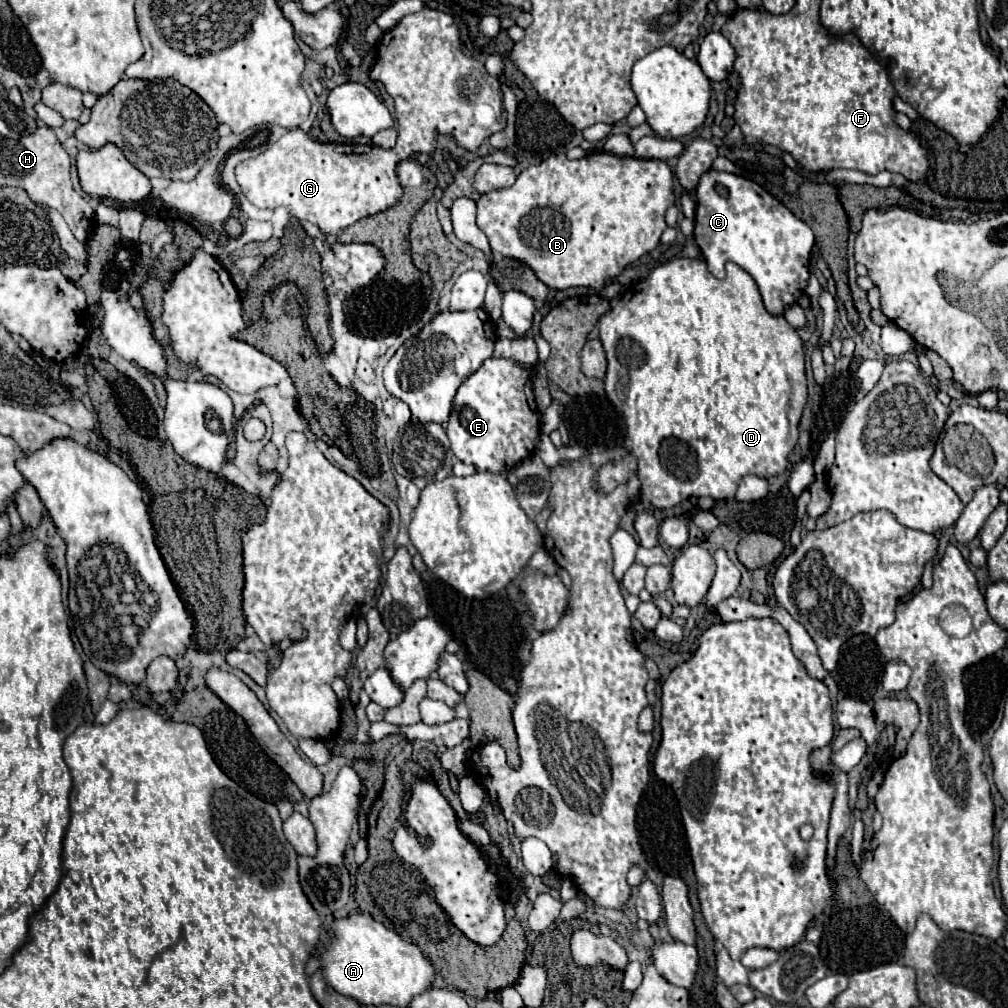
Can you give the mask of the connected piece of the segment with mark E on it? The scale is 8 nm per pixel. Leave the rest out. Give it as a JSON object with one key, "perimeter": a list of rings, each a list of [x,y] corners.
{"perimeter":[[[507,358],[485,360],[483,366],[459,386],[447,420],[447,436],[455,458],[459,458],[465,464],[475,464],[479,470],[487,470],[487,472],[511,470],[519,460],[531,456],[539,440],[539,414],[533,394],[531,370]]]}

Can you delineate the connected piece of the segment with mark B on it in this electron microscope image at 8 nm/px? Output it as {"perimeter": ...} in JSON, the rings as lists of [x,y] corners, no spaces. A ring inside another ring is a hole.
{"perimeter":[[[593,152],[585,158],[569,160],[565,154],[559,154],[525,168],[511,188],[483,194],[479,198],[479,228],[487,234],[493,252],[525,262],[549,288],[589,286],[599,290],[605,280],[615,278],[627,264],[659,244],[667,228],[665,212],[677,204],[673,184],[673,172],[663,160],[615,156],[609,152]]]}

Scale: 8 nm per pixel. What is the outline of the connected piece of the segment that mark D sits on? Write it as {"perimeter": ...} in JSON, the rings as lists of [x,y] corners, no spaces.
{"perimeter":[[[677,258],[659,268],[655,268],[643,282],[631,286],[621,300],[599,320],[599,338],[607,354],[607,376],[605,376],[605,392],[613,406],[623,414],[627,424],[627,448],[639,460],[639,482],[645,498],[655,508],[671,508],[691,496],[711,496],[715,500],[733,498],[737,492],[737,484],[743,476],[755,474],[761,478],[771,478],[775,474],[785,472],[789,464],[789,454],[797,442],[797,424],[801,420],[801,412],[807,402],[807,380],[805,380],[805,354],[803,344],[797,330],[785,320],[771,316],[761,300],[759,288],[755,280],[739,266],[731,264],[727,278],[715,278],[703,260],[693,258]]]}

